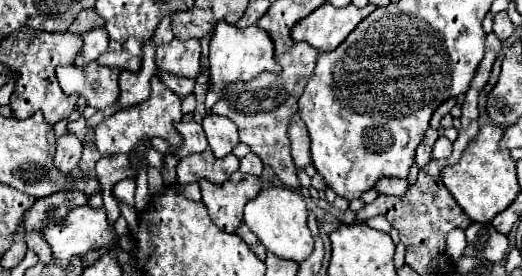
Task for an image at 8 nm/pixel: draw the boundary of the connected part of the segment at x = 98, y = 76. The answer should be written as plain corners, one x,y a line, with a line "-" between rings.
90,62
84,68
68,64
56,70
64,94
84,96
92,108
106,108
118,100
118,74
118,68
100,66
98,62

